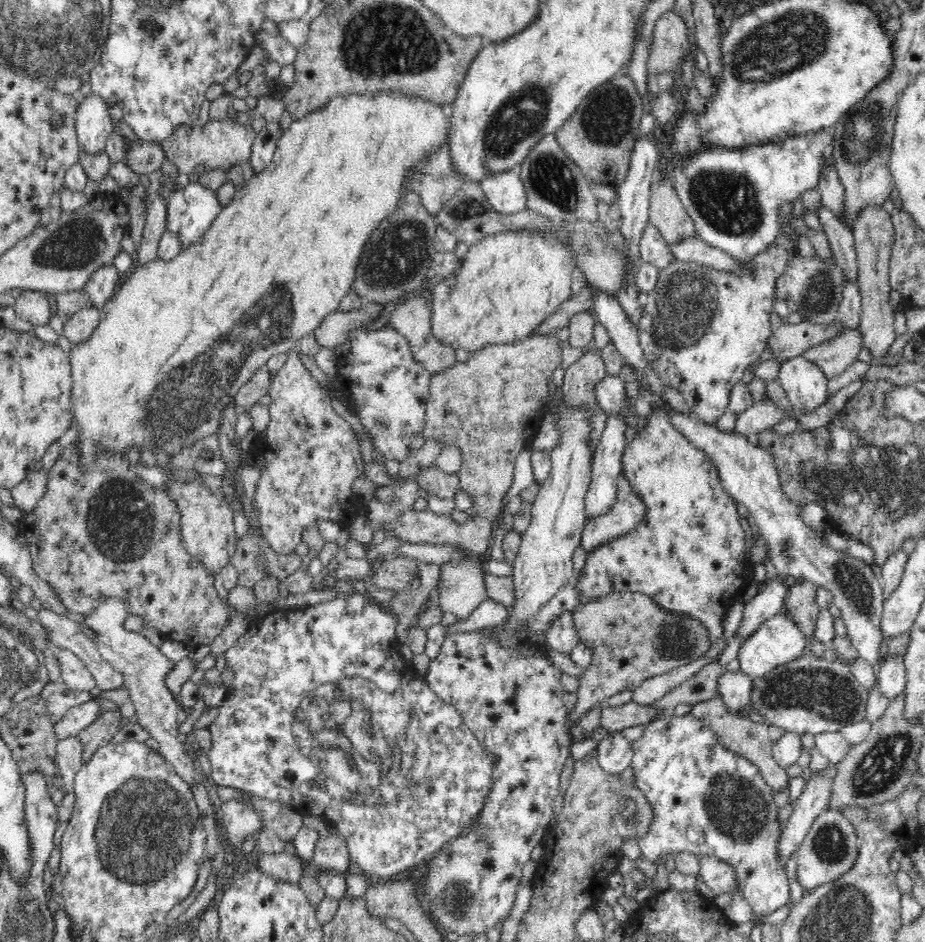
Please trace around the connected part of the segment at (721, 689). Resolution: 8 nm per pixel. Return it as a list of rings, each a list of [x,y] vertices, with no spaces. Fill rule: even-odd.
[[[727,671],[718,678],[718,696],[733,712],[744,710],[750,704],[750,694],[754,690],[753,677],[745,672]]]

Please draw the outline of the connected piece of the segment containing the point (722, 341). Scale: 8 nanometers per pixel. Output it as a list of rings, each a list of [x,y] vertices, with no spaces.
[[[780,232],[780,236],[774,240],[774,244],[772,244],[766,252],[756,254],[752,260],[746,260],[746,262],[740,261],[740,265],[744,267],[744,270],[742,270],[740,274],[729,272],[729,270],[710,268],[699,264],[699,262],[674,260],[670,262],[670,265],[666,266],[666,268],[659,271],[657,286],[650,293],[645,295],[643,321],[639,325],[639,337],[641,348],[644,350],[644,355],[646,356],[647,370],[652,369],[656,371],[665,386],[677,388],[684,397],[686,404],[688,404],[690,412],[703,423],[714,425],[717,420],[728,411],[727,406],[728,402],[730,402],[730,390],[732,390],[734,385],[741,382],[744,371],[750,368],[755,360],[757,360],[768,347],[768,338],[773,334],[774,328],[770,325],[770,317],[773,313],[775,283],[779,277],[782,277],[787,267],[788,260],[794,252],[796,252],[795,244],[788,239],[784,232]]]

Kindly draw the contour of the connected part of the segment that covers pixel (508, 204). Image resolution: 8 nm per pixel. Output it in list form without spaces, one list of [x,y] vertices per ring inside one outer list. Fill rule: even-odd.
[[[519,167],[484,176],[479,184],[498,213],[516,214],[526,209],[526,188],[520,179]]]

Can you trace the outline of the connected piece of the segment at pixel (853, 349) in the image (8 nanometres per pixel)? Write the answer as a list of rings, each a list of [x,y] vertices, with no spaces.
[[[843,326],[840,335],[810,348],[803,356],[818,366],[818,369],[822,370],[827,378],[832,378],[842,374],[857,360],[859,352],[863,348],[861,337],[860,328],[846,329]]]

